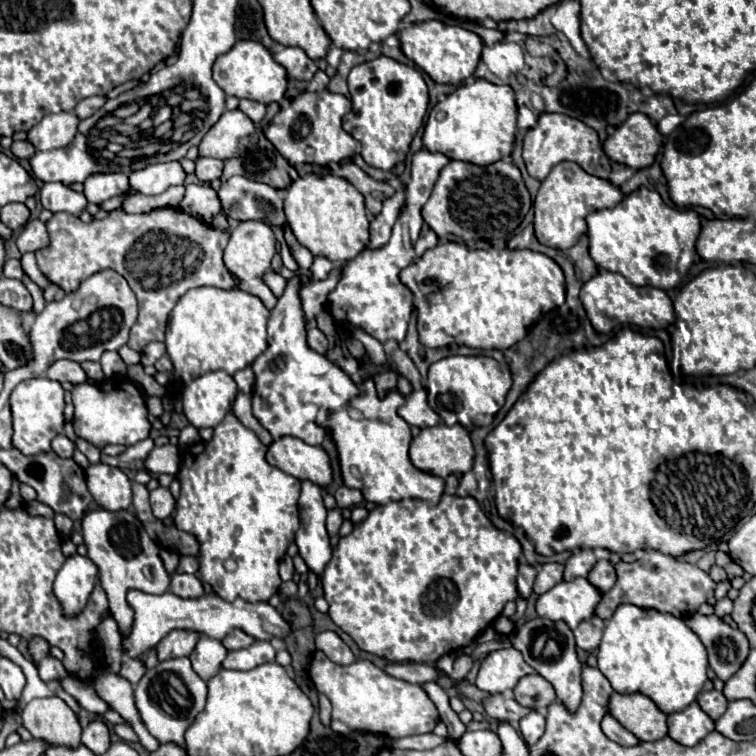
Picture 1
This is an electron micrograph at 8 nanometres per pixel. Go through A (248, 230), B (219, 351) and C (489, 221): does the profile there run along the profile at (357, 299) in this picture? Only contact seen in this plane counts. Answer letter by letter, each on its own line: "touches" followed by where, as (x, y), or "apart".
A: apart
B: apart
C: touches (431, 192)

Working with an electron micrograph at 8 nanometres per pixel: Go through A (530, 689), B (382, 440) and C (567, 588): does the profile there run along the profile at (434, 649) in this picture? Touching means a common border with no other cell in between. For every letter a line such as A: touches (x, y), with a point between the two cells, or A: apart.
A: apart
B: touches (412, 498)
C: apart

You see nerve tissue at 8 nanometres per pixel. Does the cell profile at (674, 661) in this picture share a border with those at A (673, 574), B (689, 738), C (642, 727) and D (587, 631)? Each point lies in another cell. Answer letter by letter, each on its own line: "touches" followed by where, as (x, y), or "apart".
A: touches (646, 608)
B: touches (682, 709)
C: touches (643, 695)
D: touches (601, 636)

